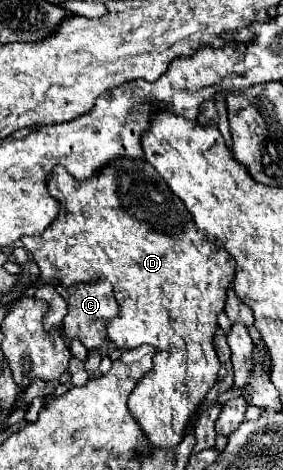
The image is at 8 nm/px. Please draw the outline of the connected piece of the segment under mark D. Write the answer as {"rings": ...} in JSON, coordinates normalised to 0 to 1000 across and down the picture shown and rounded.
{"rings":[[[399,338],[399,347],[371,347],[371,355],[357,355],[357,364],[343,372],[329,372],[329,381],[300,381],[300,385],[272,385],[258,381],[258,372],[244,372],[223,355],[194,355],[173,368],[166,381],[166,406],[187,423],[201,423],[216,432],[208,457],[201,466],[159,487],[152,500],[131,504],[74,504],[74,517],[88,521],[88,530],[117,543],[138,577],[145,577],[145,598],[180,602],[180,594],[201,594],[230,606],[265,606],[265,602],[314,602],[329,594],[378,594],[399,606],[406,619],[406,636],[420,645],[420,670],[406,679],[392,679],[378,687],[378,713],[385,721],[420,738],[420,743],[470,743],[484,734],[541,734],[555,743],[548,760],[541,760],[541,785],[491,811],[491,819],[470,828],[463,845],[456,845],[456,874],[470,879],[470,887],[484,891],[484,900],[498,904],[505,921],[519,926],[527,943],[541,951],[618,951],[640,943],[647,921],[661,913],[661,900],[682,891],[703,857],[724,849],[731,832],[753,823],[753,815],[767,811],[767,789],[774,789],[774,764],[753,738],[753,709],[767,696],[767,670],[788,662],[795,653],[795,632],[802,632],[802,611],[823,598],[830,585],[830,555],[823,547],[795,534],[788,517],[774,509],[753,509],[746,500],[724,500],[717,491],[703,491],[668,457],[668,449],[654,445],[654,436],[640,432],[640,423],[625,415],[611,415],[611,406],[597,406],[597,394],[569,381],[569,372],[505,338]]]}

